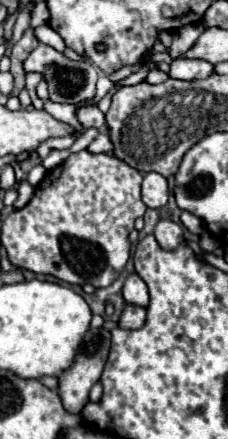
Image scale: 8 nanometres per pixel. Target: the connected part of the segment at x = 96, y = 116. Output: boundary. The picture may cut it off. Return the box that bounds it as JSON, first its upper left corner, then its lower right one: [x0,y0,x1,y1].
[76,106,106,128]

